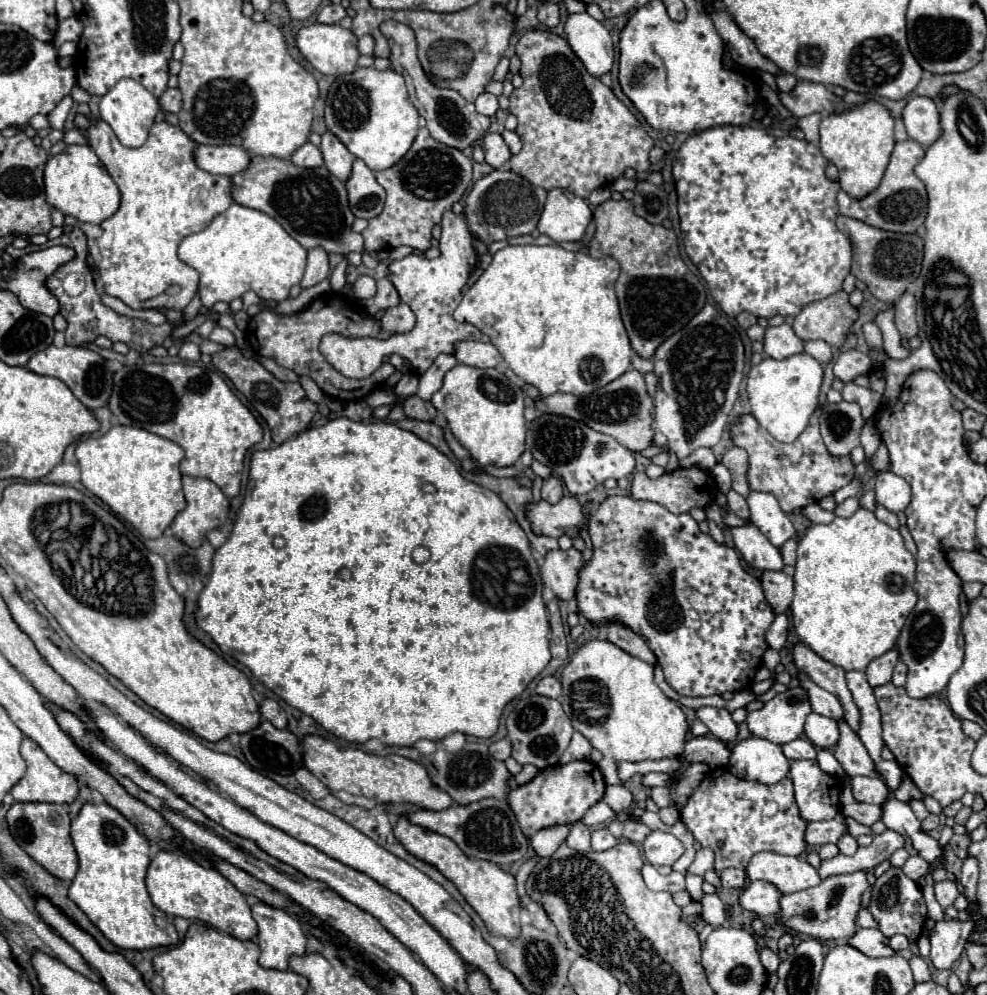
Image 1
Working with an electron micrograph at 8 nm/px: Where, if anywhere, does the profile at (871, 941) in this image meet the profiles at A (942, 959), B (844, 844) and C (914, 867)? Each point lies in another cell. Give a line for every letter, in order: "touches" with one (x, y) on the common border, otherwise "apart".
A: apart
B: apart
C: apart

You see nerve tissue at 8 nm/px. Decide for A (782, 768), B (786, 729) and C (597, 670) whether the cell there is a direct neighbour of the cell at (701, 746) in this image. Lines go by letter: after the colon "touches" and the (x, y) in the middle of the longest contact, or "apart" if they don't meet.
A: touches (728, 757)
B: apart
C: touches (683, 746)

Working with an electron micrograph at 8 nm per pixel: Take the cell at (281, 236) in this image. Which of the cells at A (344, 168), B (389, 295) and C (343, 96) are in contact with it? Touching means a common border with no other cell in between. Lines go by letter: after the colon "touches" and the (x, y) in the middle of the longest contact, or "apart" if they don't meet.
A: apart
B: apart
C: apart

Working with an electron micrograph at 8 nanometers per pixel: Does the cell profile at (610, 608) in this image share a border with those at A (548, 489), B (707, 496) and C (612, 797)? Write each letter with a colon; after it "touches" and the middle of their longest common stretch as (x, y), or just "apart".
A: apart
B: touches (656, 502)
C: apart

